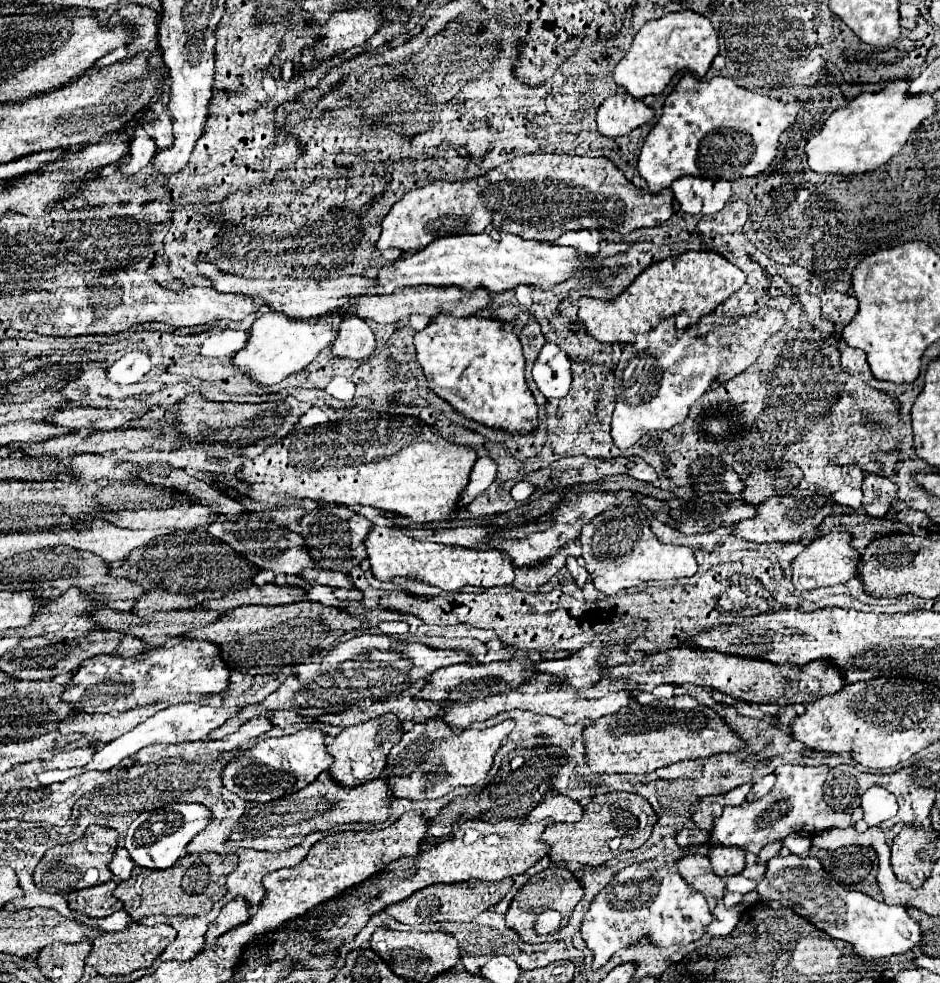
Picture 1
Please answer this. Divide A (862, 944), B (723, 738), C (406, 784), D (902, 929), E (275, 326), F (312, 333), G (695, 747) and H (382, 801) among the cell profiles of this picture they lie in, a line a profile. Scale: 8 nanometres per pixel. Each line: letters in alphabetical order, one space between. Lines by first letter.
A D
B G
C
E F
H

